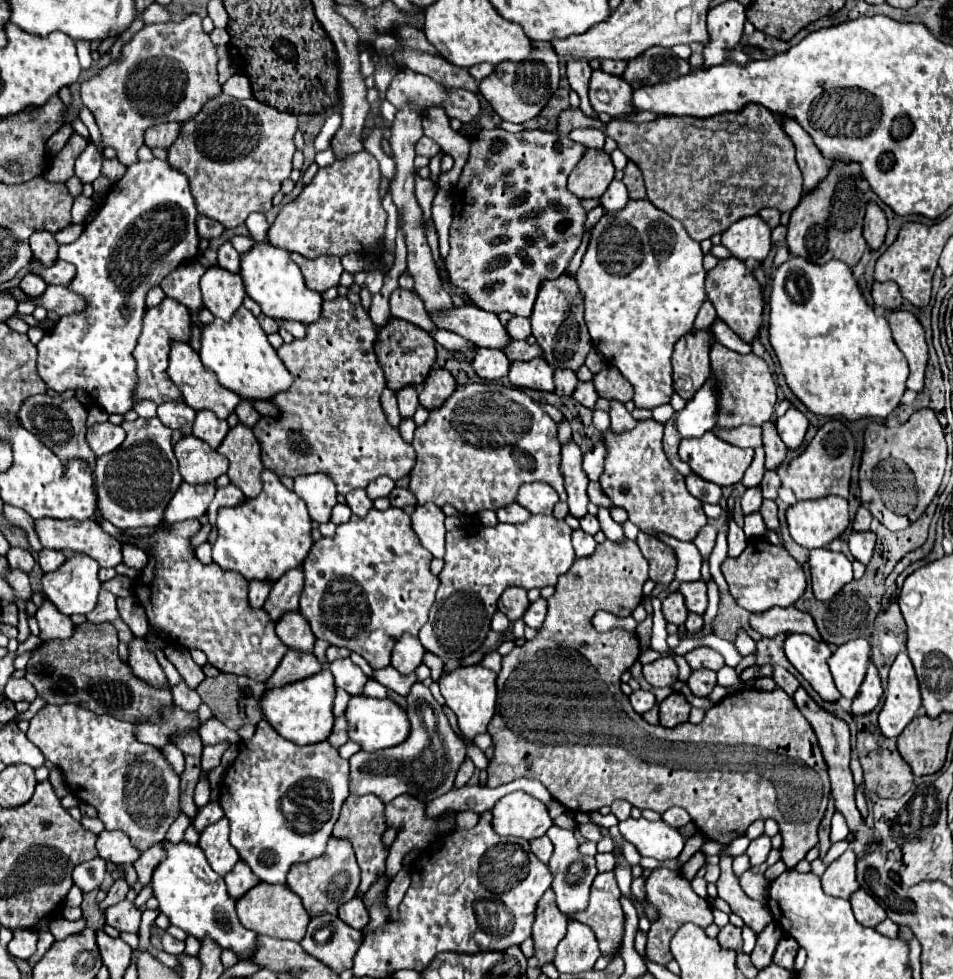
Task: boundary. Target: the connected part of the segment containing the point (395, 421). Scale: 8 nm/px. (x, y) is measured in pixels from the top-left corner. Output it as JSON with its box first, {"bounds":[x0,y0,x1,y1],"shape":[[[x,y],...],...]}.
{"bounds":[380,387,400,429],"shape":[[[386,387],[384,393],[382,393],[380,403],[382,403],[382,409],[384,409],[384,415],[386,415],[388,423],[394,429],[398,429],[398,425],[400,425],[400,413],[398,413],[398,407],[396,407],[396,393]]]}

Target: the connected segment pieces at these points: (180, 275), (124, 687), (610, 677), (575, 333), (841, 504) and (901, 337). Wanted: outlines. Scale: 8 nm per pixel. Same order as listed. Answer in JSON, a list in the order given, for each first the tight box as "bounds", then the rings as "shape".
[{"bounds":[162,261,206,331],"shape":[[[186,261],[182,263],[176,271],[172,271],[164,281],[162,281],[162,289],[168,297],[180,301],[182,305],[188,307],[192,321],[196,323],[196,327],[202,331],[202,321],[200,321],[200,311],[204,309],[202,303],[202,293],[200,293],[200,277],[206,273],[206,267],[198,261]]]},{"bounds":[26,621,172,723],"shape":[[[90,621],[76,627],[74,635],[64,641],[48,641],[34,651],[26,667],[26,679],[34,685],[38,695],[48,703],[64,705],[76,703],[94,713],[114,715],[122,721],[152,721],[158,723],[162,705],[172,703],[170,689],[150,687],[136,679],[130,667],[118,659],[116,629],[110,623],[94,625]]]},{"bounds":[486,539,830,869],"shape":[[[626,539],[622,545],[612,543],[612,541],[604,541],[602,545],[596,547],[594,555],[588,559],[576,559],[570,567],[570,571],[566,571],[566,575],[560,575],[558,585],[556,585],[556,593],[548,599],[548,615],[546,621],[542,625],[542,629],[538,629],[536,637],[526,641],[522,647],[514,647],[506,657],[502,657],[502,669],[498,673],[496,685],[498,685],[498,705],[496,705],[496,715],[490,721],[488,733],[492,735],[492,743],[494,743],[494,757],[490,759],[488,765],[488,779],[486,779],[486,787],[498,787],[498,785],[506,785],[514,779],[520,777],[528,777],[528,779],[536,779],[540,781],[552,795],[552,799],[560,801],[564,807],[568,807],[570,811],[582,811],[582,813],[590,813],[590,811],[598,811],[604,805],[612,805],[612,801],[616,799],[624,799],[630,805],[642,809],[652,809],[656,813],[664,813],[670,807],[682,807],[690,813],[692,821],[696,823],[698,831],[708,837],[710,841],[716,841],[720,845],[730,845],[732,839],[742,837],[748,829],[748,825],[756,819],[768,819],[772,817],[774,821],[778,821],[780,825],[780,835],[784,839],[784,853],[782,853],[782,861],[786,863],[788,869],[794,869],[804,857],[806,853],[816,847],[818,843],[818,825],[824,817],[826,805],[828,805],[828,797],[830,797],[830,781],[828,781],[828,771],[826,771],[826,763],[824,757],[820,753],[816,735],[810,727],[810,723],[806,723],[806,717],[798,711],[796,703],[792,701],[792,697],[788,697],[782,689],[776,689],[772,693],[764,693],[764,691],[738,691],[732,695],[726,695],[720,703],[716,703],[702,719],[702,723],[692,725],[692,723],[682,723],[678,725],[678,729],[666,729],[662,725],[648,725],[640,715],[636,715],[636,711],[630,707],[628,697],[622,693],[620,689],[620,675],[624,671],[628,671],[636,659],[640,657],[640,641],[636,637],[636,633],[624,631],[624,629],[610,629],[610,631],[596,631],[592,625],[592,611],[610,611],[616,617],[628,617],[644,599],[642,595],[642,585],[648,579],[648,563],[644,559],[644,555],[640,553],[638,545],[630,539]]]},{"bounds":[530,273,592,371],"shape":[[[564,273],[556,281],[542,283],[530,323],[532,323],[532,335],[536,337],[536,343],[542,347],[544,359],[552,369],[578,371],[584,365],[586,355],[592,351],[592,343],[588,329],[584,325],[582,293],[578,291],[574,277]]]},{"bounds":[786,497,850,549],"shape":[[[826,497],[816,501],[798,501],[786,511],[792,539],[804,549],[826,547],[838,539],[850,525],[848,501],[842,497]]]},{"bounds":[888,311,928,391],"shape":[[[892,311],[888,323],[896,345],[906,355],[910,365],[908,389],[920,391],[924,387],[924,371],[928,363],[928,345],[924,339],[924,329],[920,321],[908,311]]]}]

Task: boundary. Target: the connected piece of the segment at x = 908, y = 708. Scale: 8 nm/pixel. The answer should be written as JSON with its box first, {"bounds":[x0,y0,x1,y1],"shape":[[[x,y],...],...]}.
{"bounds":[878,653,922,739],"shape":[[[900,653],[890,667],[884,707],[878,715],[878,727],[890,739],[896,739],[922,707],[920,687],[914,667],[906,653]]]}

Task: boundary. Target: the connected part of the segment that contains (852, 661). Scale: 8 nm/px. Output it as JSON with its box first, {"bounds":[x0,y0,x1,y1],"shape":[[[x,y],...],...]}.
{"bounds":[828,639,872,699],"shape":[[[852,639],[840,645],[828,659],[830,673],[834,677],[836,689],[842,697],[854,699],[864,677],[872,655],[872,645],[868,639]]]}

